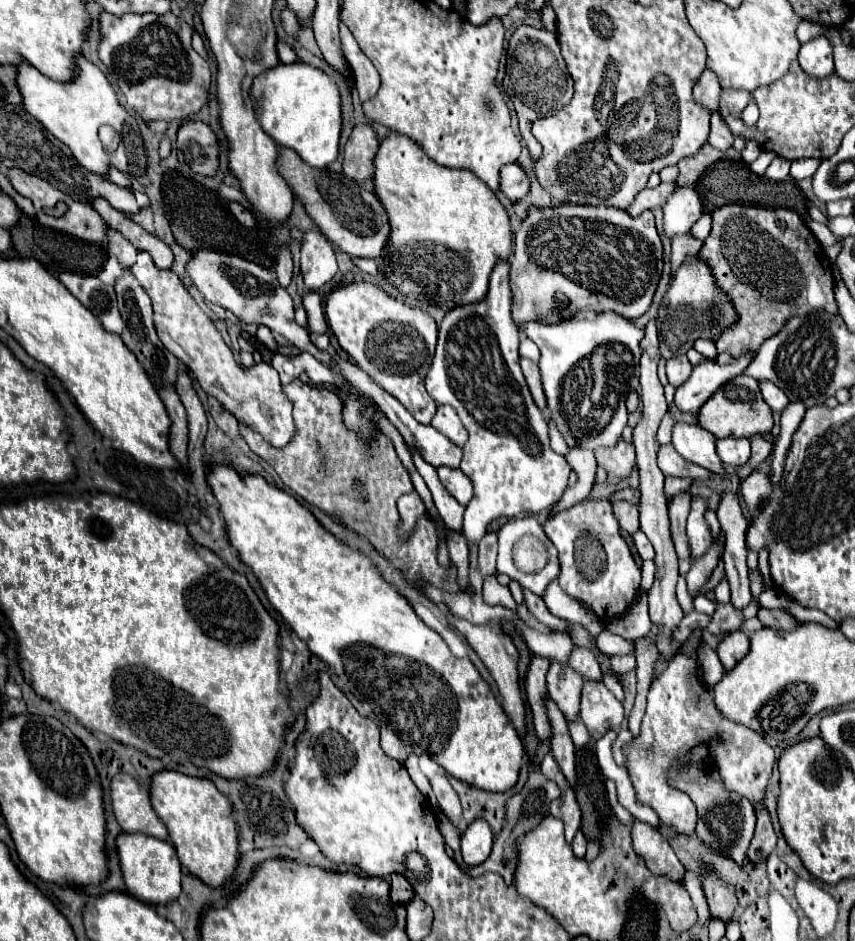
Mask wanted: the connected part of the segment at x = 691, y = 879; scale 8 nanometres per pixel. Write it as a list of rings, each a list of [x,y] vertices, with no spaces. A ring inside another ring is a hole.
[[[686,872],[683,885],[688,891],[693,904],[695,904],[694,906],[697,910],[698,916],[697,922],[702,925],[702,923],[706,922],[706,919],[710,919],[710,911],[703,895],[697,875],[693,872]]]

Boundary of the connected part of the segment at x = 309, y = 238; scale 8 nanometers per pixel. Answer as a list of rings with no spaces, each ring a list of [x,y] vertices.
[[[306,231],[300,273],[310,291],[320,291],[338,273],[334,249],[328,241],[322,239],[322,233],[318,231]]]

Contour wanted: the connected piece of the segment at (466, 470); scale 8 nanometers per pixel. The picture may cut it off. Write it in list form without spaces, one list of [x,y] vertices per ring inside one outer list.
[[[498,261],[492,277],[490,289],[482,303],[464,305],[452,309],[438,331],[436,355],[432,369],[426,375],[426,391],[436,401],[436,405],[450,405],[456,409],[464,427],[470,433],[470,439],[464,447],[464,457],[460,463],[462,473],[474,485],[474,497],[464,513],[464,537],[468,543],[478,545],[486,535],[488,523],[498,517],[522,517],[536,515],[544,509],[550,509],[566,491],[570,465],[568,461],[550,449],[548,439],[548,421],[542,411],[536,407],[520,363],[518,363],[518,327],[510,317],[512,289],[510,289],[510,263]]]

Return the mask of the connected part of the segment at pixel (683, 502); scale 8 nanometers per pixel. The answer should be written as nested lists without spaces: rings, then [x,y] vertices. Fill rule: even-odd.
[[[690,489],[676,493],[670,501],[668,501],[668,517],[670,517],[670,531],[672,531],[672,539],[674,539],[674,547],[678,557],[688,559],[688,543],[684,543],[684,523],[690,511],[690,503],[692,503],[692,493]]]

